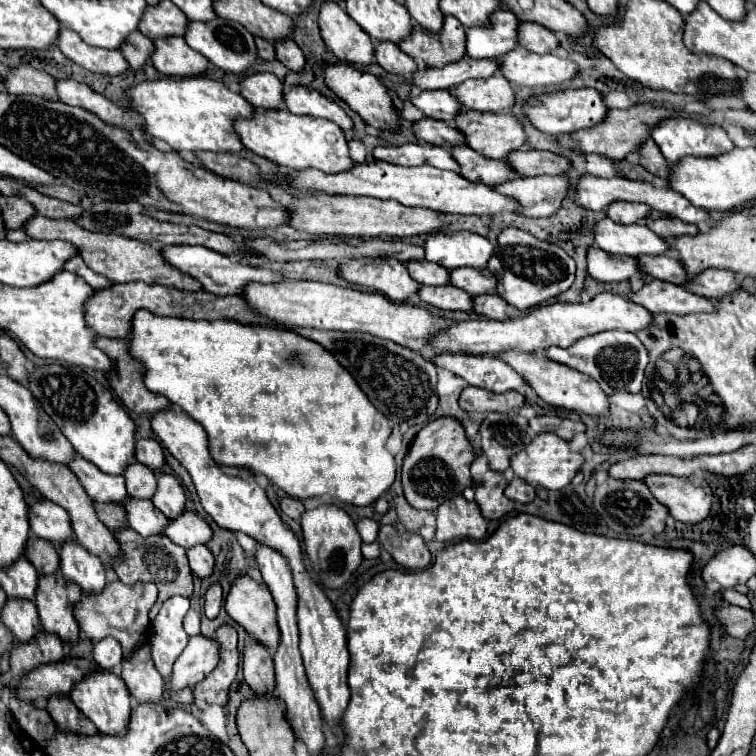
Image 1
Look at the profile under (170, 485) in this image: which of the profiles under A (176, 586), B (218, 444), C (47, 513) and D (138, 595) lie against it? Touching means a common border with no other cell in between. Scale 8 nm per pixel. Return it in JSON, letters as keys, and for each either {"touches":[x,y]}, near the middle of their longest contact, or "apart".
{"A":"apart","B":"apart","C":"apart","D":"apart"}

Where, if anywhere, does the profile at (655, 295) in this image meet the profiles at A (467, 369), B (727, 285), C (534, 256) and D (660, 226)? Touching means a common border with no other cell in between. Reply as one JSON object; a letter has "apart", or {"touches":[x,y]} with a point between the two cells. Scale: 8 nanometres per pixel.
{"A":"apart","B":{"touches":[696,293]},"C":"apart","D":"apart"}

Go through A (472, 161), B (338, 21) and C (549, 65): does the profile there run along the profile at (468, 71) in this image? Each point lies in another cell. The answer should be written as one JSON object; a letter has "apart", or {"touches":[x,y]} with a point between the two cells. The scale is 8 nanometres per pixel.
{"A":"apart","B":"apart","C":{"touches":[498,66]}}

